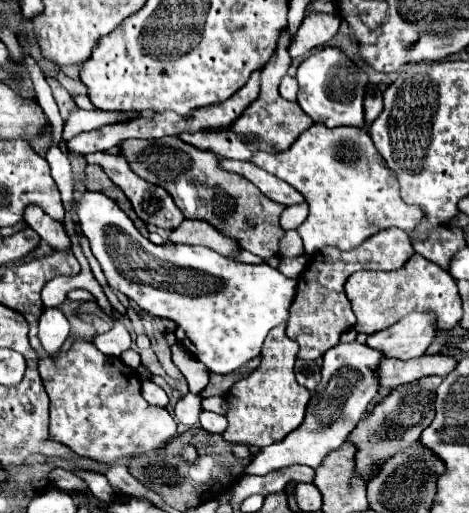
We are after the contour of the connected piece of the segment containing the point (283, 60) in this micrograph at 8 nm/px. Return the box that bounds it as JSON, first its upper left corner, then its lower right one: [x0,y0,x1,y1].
[180,32,312,160]

